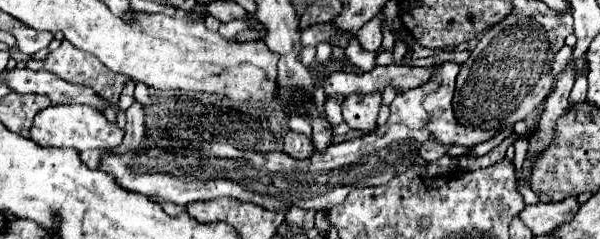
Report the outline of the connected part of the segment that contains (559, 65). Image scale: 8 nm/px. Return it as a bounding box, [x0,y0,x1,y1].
[554,46,572,76]

